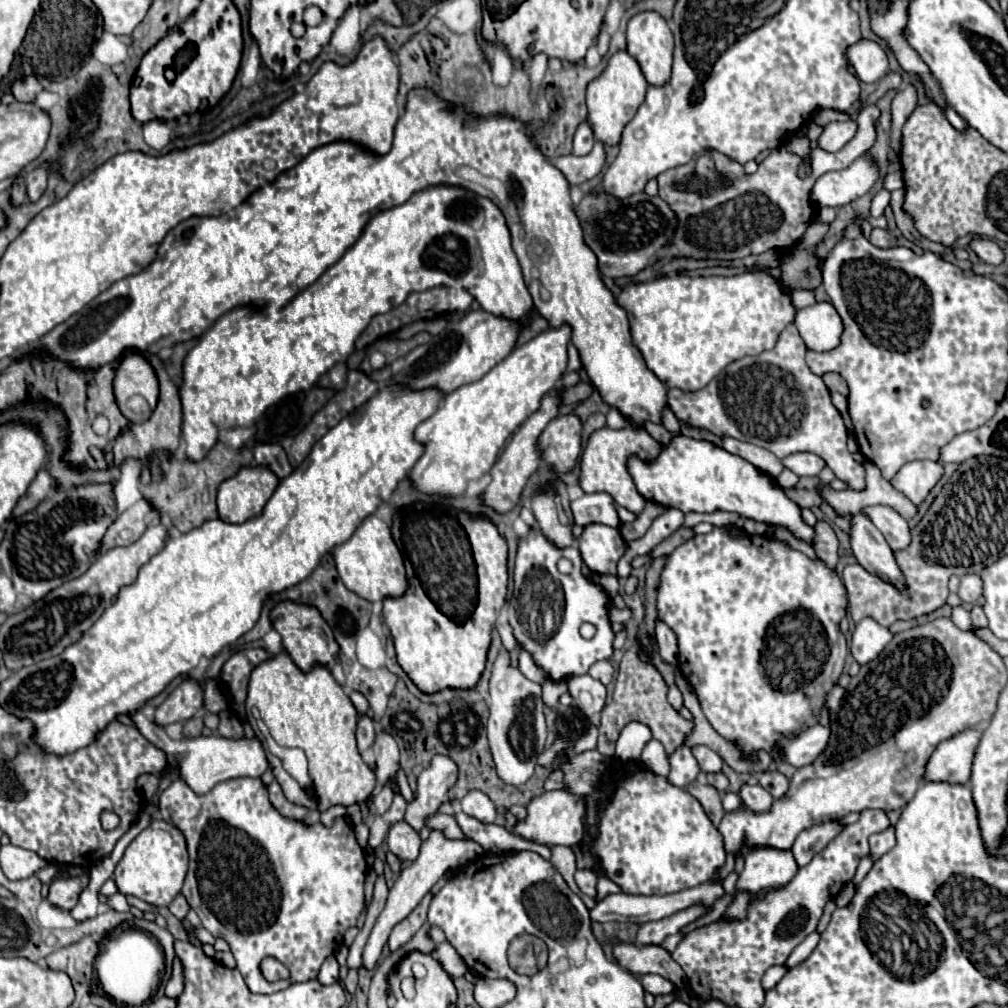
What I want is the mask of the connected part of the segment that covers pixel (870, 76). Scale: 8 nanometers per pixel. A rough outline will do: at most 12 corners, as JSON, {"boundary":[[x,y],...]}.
{"boundary":[[861,38],[845,58],[861,82],[877,82],[889,72],[877,40]]}

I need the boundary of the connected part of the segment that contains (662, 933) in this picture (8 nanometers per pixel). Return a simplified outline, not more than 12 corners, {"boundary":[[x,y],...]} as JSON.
{"boundary":[[699,902],[667,918],[641,924],[639,944],[661,944],[709,906]]}

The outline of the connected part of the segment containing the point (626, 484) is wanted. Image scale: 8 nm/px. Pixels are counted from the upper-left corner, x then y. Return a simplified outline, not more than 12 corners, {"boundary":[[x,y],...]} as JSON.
{"boundary":[[599,428],[581,456],[583,492],[607,492],[633,514],[645,498],[627,458],[655,458],[643,428]]}

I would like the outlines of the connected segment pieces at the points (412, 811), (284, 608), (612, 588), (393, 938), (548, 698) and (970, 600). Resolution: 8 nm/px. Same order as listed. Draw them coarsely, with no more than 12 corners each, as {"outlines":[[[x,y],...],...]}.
{"outlines":[[[433,756],[405,822],[419,832],[455,782],[457,764]],[[283,600],[269,612],[305,672],[331,668],[339,646],[315,606]],[[602,575],[600,585],[610,597],[619,591],[616,575]],[[431,894],[389,936],[397,952],[421,928]],[[565,680],[543,684],[543,702],[557,708],[559,696],[567,690]],[[965,574],[959,598],[969,606],[983,594],[979,574]]]}

